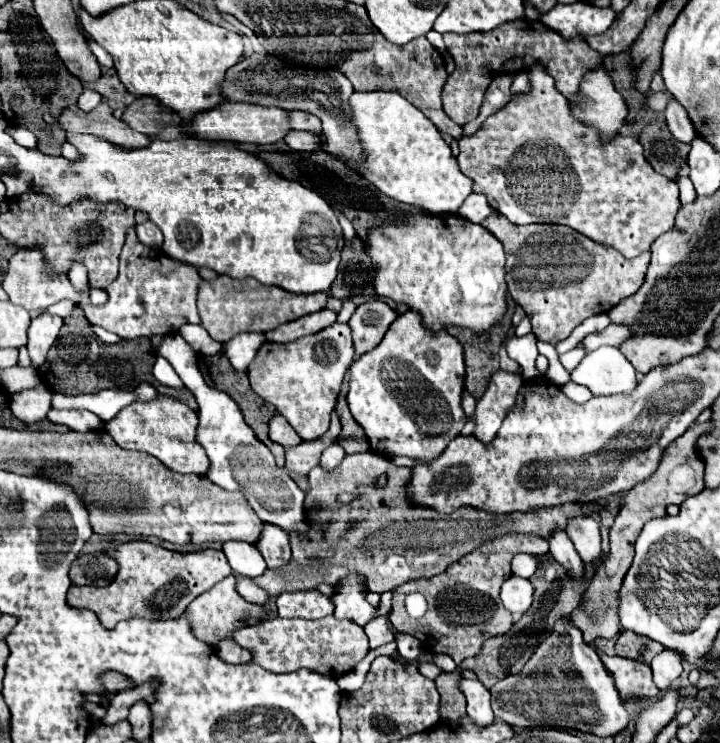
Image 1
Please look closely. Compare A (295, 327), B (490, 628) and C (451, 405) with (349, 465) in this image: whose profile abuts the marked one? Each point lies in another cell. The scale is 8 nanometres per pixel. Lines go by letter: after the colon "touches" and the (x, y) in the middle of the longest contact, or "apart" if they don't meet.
A: apart
B: touches (469, 552)
C: touches (379, 454)

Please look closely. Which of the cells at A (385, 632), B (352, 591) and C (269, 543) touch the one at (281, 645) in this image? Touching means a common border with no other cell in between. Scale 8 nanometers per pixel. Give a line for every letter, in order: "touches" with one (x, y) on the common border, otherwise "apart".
A: touches (367, 637)
B: touches (348, 619)
C: apart

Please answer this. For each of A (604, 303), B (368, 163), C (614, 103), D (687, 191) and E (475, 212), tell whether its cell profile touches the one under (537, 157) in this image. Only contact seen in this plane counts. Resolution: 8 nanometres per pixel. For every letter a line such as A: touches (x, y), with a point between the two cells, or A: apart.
A: touches (604, 243)
B: touches (465, 174)
C: touches (589, 126)
D: touches (678, 191)
E: touches (486, 198)

